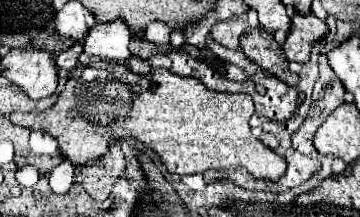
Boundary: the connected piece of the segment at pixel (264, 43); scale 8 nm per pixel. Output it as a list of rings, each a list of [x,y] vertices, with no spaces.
[[[261,26],[249,28],[241,36],[241,48],[251,62],[255,62],[257,66],[267,70],[269,74],[273,74],[281,82],[285,82],[289,86],[297,86],[299,76],[289,70],[289,62],[283,56],[281,46],[275,42],[273,34],[267,34]]]

